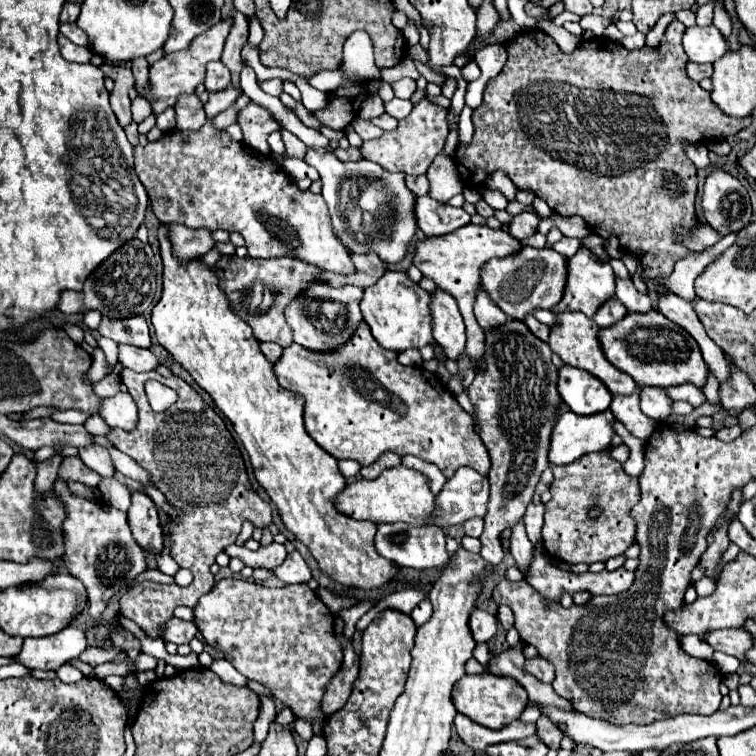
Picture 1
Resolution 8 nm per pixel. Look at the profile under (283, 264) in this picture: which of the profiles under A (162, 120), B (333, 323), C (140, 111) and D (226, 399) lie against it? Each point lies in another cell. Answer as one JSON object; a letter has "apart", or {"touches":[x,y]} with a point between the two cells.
{"A":"apart","B":{"touches":[304,290]},"C":"apart","D":{"touches":[232,308]}}

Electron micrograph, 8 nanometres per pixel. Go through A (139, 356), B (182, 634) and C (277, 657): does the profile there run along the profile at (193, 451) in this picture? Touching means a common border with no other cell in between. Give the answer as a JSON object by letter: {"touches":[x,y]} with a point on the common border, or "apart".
{"A":{"touches":[137,371]},"B":{"touches":[163,625]},"C":{"touches":[203,594]}}

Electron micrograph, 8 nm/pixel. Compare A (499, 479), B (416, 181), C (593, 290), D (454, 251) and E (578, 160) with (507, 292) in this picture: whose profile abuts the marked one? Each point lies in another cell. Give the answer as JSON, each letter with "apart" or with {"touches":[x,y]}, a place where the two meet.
{"A":{"touches":[517,319]},"B":"apart","C":{"touches":[564,283]},"D":{"touches":[494,258]},"E":"apart"}

